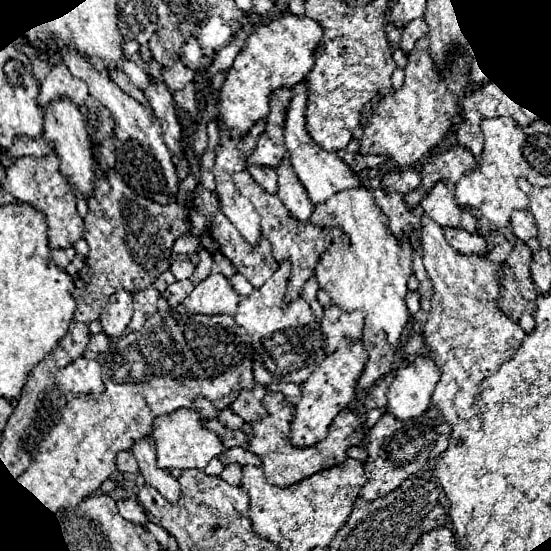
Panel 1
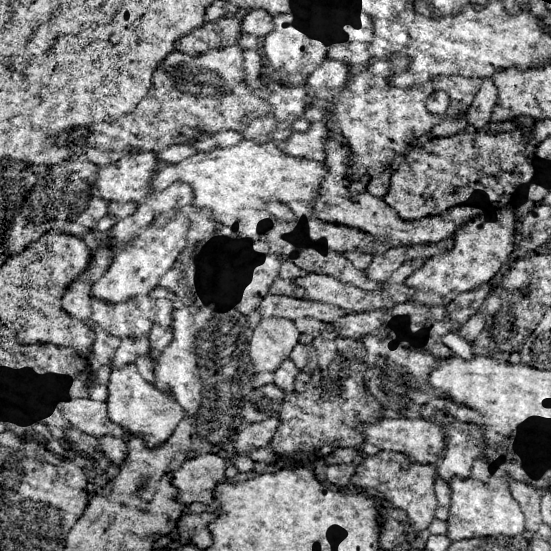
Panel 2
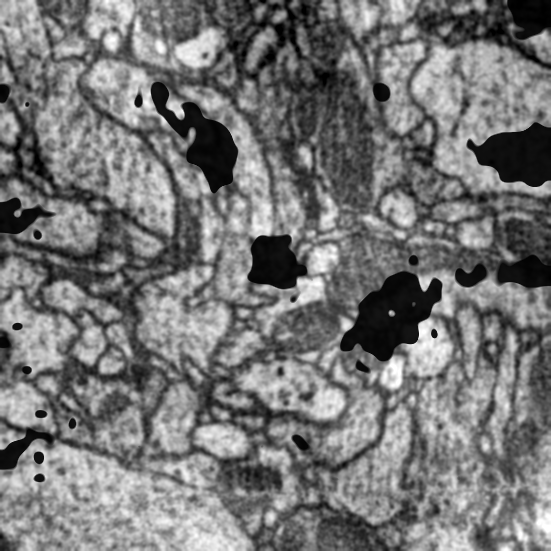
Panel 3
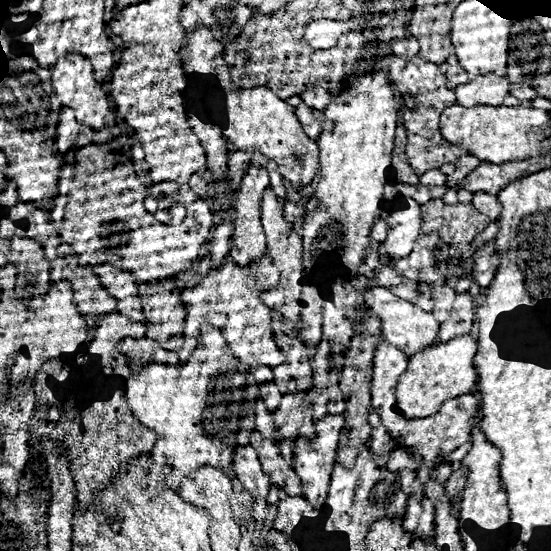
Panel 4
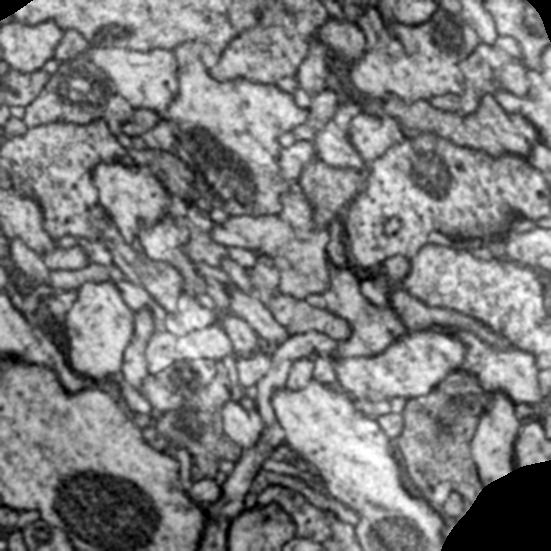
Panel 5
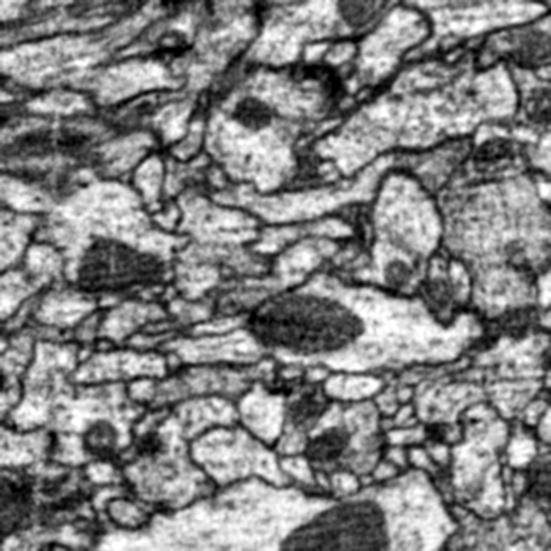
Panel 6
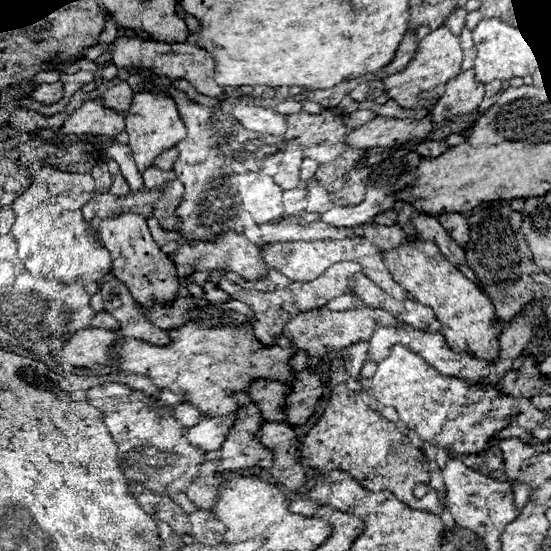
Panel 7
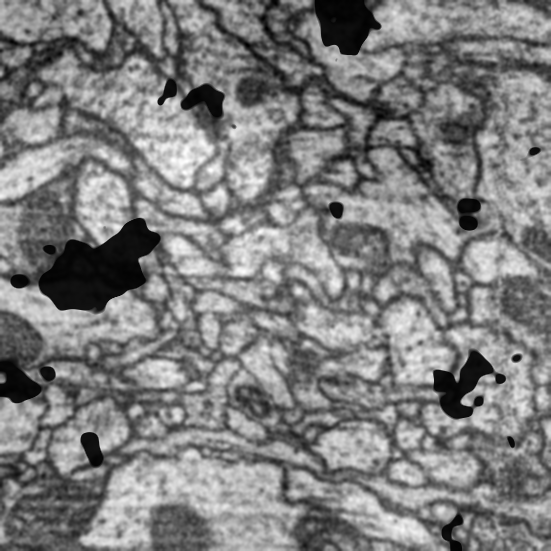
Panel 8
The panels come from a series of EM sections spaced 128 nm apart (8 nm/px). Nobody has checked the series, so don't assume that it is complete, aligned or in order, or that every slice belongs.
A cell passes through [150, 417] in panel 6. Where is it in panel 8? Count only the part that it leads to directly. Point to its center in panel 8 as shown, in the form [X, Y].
[410, 410]

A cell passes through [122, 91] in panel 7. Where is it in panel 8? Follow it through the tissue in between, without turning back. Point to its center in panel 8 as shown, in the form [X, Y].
[405, 472]

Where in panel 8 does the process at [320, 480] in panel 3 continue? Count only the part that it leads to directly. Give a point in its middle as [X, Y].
[494, 391]

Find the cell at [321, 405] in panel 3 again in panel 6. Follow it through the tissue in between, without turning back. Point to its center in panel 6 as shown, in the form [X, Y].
[123, 365]

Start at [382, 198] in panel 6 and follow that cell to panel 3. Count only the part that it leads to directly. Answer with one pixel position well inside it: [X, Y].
[126, 90]

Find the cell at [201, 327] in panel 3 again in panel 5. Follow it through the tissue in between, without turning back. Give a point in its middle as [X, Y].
[226, 133]

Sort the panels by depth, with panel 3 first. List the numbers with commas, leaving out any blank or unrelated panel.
3, 1, 2, 7, 8, 5, 4, 6

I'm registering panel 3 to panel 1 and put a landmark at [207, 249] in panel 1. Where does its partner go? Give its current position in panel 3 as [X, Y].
[304, 227]

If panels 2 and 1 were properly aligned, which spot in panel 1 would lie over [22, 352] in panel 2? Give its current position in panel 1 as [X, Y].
[245, 544]

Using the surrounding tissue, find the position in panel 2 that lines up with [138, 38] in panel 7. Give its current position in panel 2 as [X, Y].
[117, 498]

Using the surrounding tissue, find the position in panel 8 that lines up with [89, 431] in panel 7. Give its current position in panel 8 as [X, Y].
[492, 163]

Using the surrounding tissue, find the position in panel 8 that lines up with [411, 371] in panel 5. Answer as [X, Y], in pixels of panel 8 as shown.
[113, 224]

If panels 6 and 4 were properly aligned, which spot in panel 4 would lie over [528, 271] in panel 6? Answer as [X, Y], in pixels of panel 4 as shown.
[334, 30]

